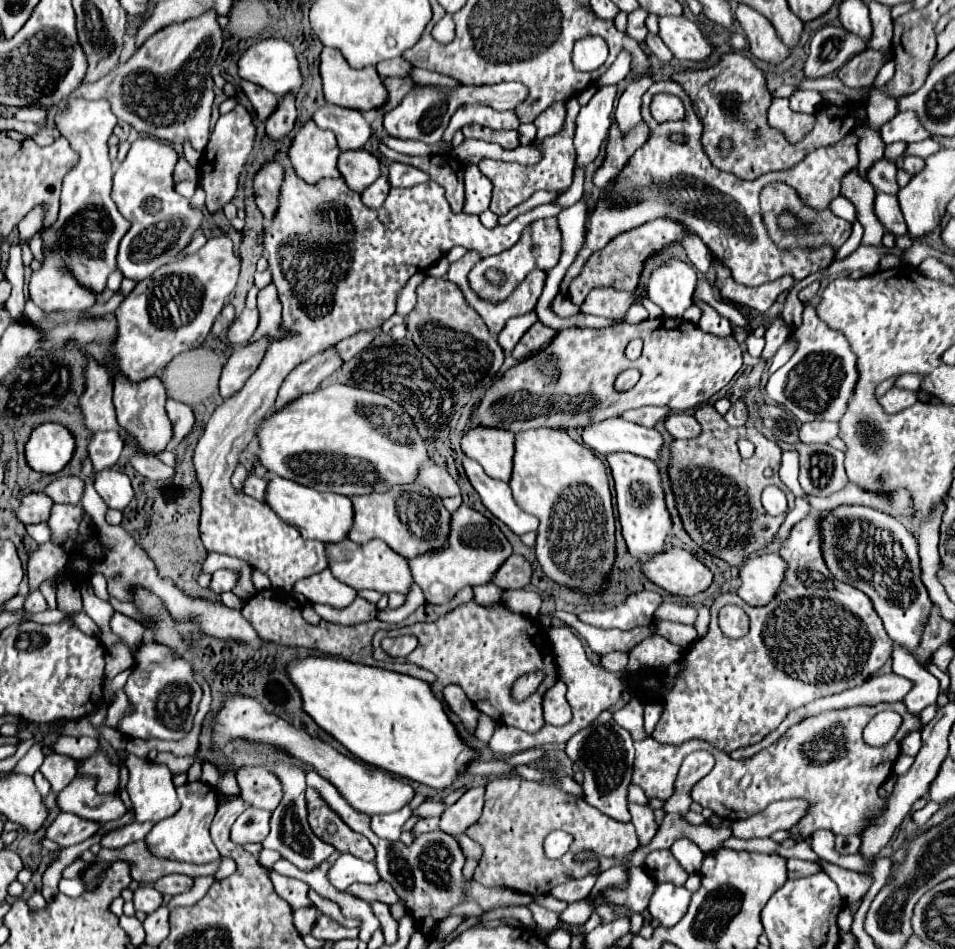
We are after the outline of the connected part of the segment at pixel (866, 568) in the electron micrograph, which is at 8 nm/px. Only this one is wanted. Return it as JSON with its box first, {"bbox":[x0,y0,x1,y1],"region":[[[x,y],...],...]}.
{"bbox":[823,507,933,655],"region":[[[837,507],[823,519],[823,557],[837,581],[851,583],[871,597],[873,607],[895,645],[905,647],[915,655],[933,603],[921,581],[917,539],[909,529],[873,507]]]}

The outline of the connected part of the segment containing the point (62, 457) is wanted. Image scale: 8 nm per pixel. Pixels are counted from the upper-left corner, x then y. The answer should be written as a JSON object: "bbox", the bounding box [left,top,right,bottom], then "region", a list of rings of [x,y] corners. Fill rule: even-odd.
{"bbox":[25,423,75,473],"region":[[[43,423],[25,445],[27,463],[41,473],[59,473],[75,453],[75,437],[59,423]]]}

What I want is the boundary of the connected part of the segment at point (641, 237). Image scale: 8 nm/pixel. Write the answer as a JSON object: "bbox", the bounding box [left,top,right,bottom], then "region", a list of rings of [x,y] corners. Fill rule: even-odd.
{"bbox":[568,219,681,305],"region":[[[655,219],[651,223],[643,223],[637,229],[631,229],[627,233],[617,235],[607,247],[595,251],[587,263],[583,265],[581,273],[571,282],[568,289],[568,298],[575,303],[581,305],[587,297],[587,293],[593,287],[603,287],[603,285],[611,285],[615,289],[621,291],[631,291],[637,287],[639,283],[639,271],[643,269],[643,261],[649,257],[649,253],[659,251],[661,247],[665,247],[671,241],[681,241],[681,227],[671,221],[671,219]]]}

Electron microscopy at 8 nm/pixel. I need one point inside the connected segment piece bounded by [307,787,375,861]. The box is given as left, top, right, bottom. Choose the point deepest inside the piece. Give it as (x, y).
(326, 824)

